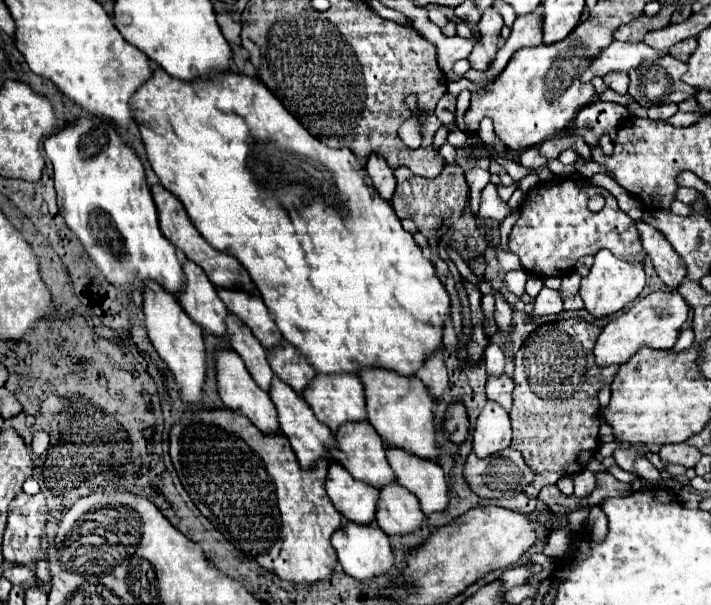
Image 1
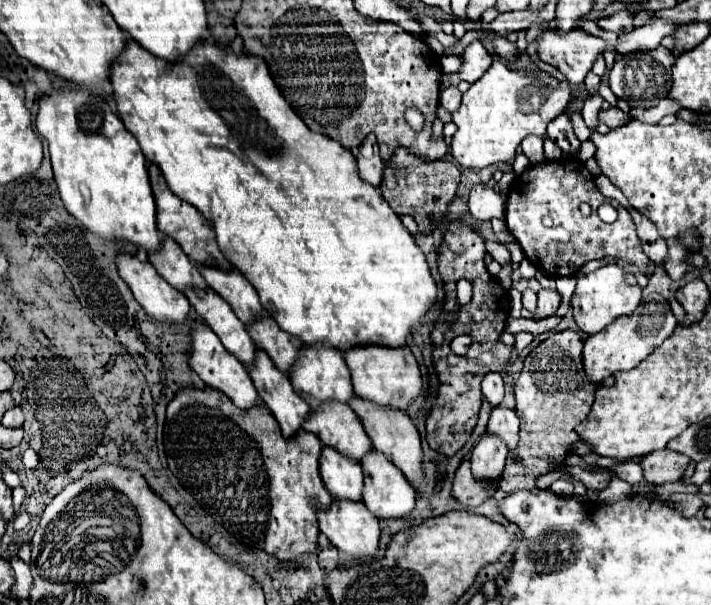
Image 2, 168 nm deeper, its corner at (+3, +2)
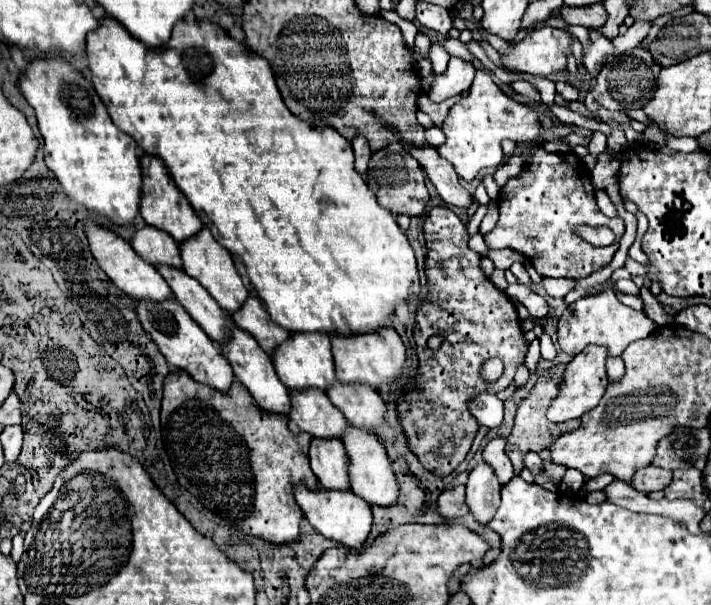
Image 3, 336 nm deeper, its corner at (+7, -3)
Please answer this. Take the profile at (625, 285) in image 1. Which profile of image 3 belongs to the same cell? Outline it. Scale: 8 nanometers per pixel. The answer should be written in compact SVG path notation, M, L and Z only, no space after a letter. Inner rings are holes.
M605 289L603 293L579 299L567 307L567 315L561 315L557 323L557 341L561 351L565 351L567 355L577 355L587 345L603 345L607 347L609 357L619 357L629 343L649 337L655 329L657 323L647 319L643 311L625 307L611 289Z

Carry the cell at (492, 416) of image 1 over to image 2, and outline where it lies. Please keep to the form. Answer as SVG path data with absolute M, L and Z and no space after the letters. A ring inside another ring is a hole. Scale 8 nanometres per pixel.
M483 432L471 452L471 470L475 478L481 478L483 482L495 482L503 472L507 452L507 444L497 434Z

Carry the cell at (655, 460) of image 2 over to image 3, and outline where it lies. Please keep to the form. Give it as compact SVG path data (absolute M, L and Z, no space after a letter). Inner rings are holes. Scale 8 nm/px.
M647 465L643 469L639 469L633 479L631 479L631 487L649 495L653 491L663 491L667 485L671 483L671 471Z

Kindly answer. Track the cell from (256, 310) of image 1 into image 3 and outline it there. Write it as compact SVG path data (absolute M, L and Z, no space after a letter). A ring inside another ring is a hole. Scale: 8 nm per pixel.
M203 227L197 235L185 239L183 243L179 243L179 251L181 251L181 261L183 261L183 271L187 275L191 275L193 279L197 279L225 311L233 313L245 303L249 293L247 293L239 273L235 269L233 257L229 255L229 251L225 251L225 247L221 247L213 239L213 235L211 235L211 231L207 227Z

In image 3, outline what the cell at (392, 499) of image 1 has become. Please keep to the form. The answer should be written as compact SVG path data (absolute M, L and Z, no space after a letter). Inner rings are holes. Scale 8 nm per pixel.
M349 425L345 429L345 433L341 435L341 441L345 445L347 457L349 457L349 483L351 483L351 491L359 497L363 497L367 503L371 505L391 505L397 501L397 493L399 493L399 483L393 475L393 469L389 467L389 459L385 453L383 443L379 441L379 437L369 431L369 429L361 429L361 427L353 427Z

